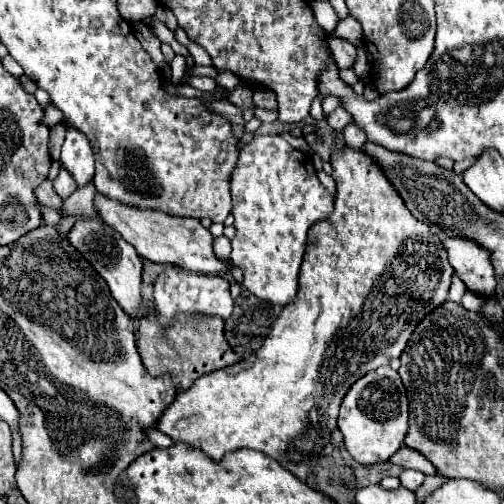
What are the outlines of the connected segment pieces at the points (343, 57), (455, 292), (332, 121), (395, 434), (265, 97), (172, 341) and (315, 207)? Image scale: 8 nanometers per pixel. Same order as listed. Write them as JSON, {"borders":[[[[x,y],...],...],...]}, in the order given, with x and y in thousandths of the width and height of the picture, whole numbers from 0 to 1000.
{"borders":[[[[657,71],[649,83],[653,83],[653,99],[657,99],[669,131],[673,131],[673,135],[700,135],[704,115],[708,115],[704,91],[700,91],[696,83],[688,83],[688,79],[661,75],[661,71]]],[[[899,548],[895,575],[891,575],[891,595],[895,595],[895,599],[911,599],[911,595],[919,591],[919,583],[923,583],[923,563],[919,563],[907,548]]],[[[669,214],[665,222],[657,222],[657,226],[649,230],[649,246],[653,246],[661,258],[669,258],[669,262],[677,262],[692,242],[700,242],[700,234],[696,234],[696,226],[688,226],[681,214]]],[[[760,726],[712,750],[681,790],[669,829],[688,897],[724,925],[768,917],[792,893],[808,861],[808,813],[812,798],[804,766],[796,762],[792,742],[776,726]]],[[[518,171],[518,179],[506,179],[502,202],[506,202],[506,210],[510,210],[510,214],[550,218],[550,198],[546,198],[546,187],[542,187],[534,175],[522,175],[522,171]]],[[[296,611],[292,619],[276,623],[272,631],[272,690],[280,702],[280,714],[300,746],[339,742],[347,766],[355,774],[371,774],[399,742],[423,738],[431,730],[458,726],[474,718],[478,710],[454,690],[446,667],[442,667],[442,635],[438,631],[371,631],[367,623],[355,623],[331,655],[315,647],[308,611]]],[[[550,266],[506,270],[478,298],[466,337],[458,341],[458,397],[458,425],[466,429],[462,448],[470,456],[458,472],[458,524],[482,536],[482,567],[510,591],[530,595],[538,603],[573,603],[589,583],[589,552],[609,492],[609,460],[621,448],[621,440],[633,440],[633,433],[653,433],[661,417],[661,393],[633,361],[629,341],[621,333],[621,317]]]]}

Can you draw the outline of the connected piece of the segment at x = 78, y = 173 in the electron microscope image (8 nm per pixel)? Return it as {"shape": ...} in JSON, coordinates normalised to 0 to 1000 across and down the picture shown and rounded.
{"shape":[[[133,254],[133,274],[121,294],[121,325],[141,341],[141,349],[153,361],[153,373],[177,365],[185,357],[185,298],[173,278],[157,258]]]}

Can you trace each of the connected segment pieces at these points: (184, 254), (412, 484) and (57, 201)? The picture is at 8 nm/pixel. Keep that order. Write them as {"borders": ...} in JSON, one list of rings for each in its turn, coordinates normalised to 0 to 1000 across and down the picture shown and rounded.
{"borders":[[[[196,381],[188,385],[188,417],[192,417],[192,429],[208,444],[224,448],[288,516],[355,528],[387,544],[438,544],[454,536],[454,528],[431,516],[423,504],[419,460],[403,452],[395,437],[387,433],[355,433],[355,429],[323,425],[315,417],[276,417],[264,409],[244,409],[244,401],[204,393],[204,385]]],[[[800,933],[792,952],[796,952],[796,964],[804,964],[808,972],[827,972],[839,960],[843,940],[831,933]]],[[[93,353],[93,361],[81,361],[73,373],[69,373],[69,393],[73,393],[73,401],[81,401],[81,405],[89,405],[89,409],[97,409],[97,413],[109,413],[109,417],[117,417],[121,413],[121,393],[109,385],[109,377],[105,377],[105,361]]]]}

